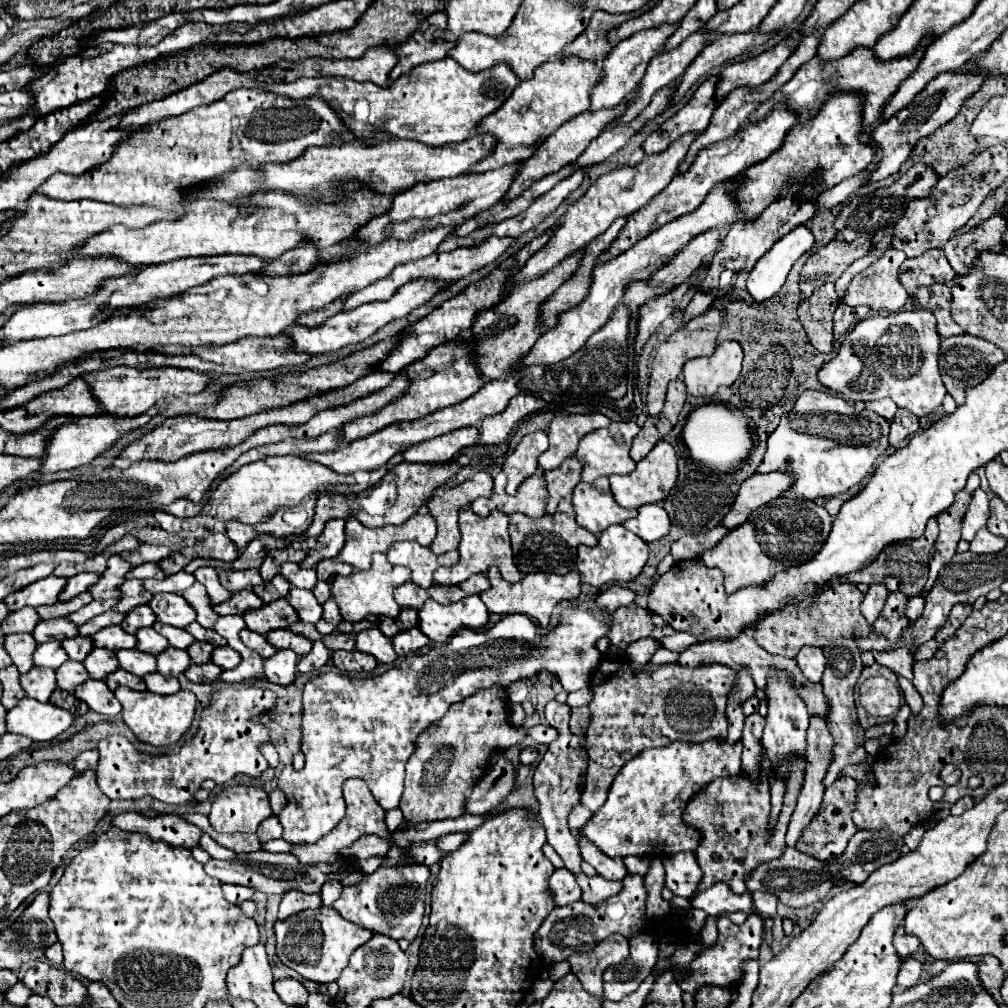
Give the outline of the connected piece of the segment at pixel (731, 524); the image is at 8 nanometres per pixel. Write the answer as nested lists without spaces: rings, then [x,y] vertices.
[[[770,472],[770,474],[754,474],[746,478],[740,486],[740,492],[730,508],[730,512],[720,520],[718,526],[724,526],[728,530],[740,526],[748,514],[762,504],[770,502],[772,498],[778,498],[782,492],[788,490],[792,484],[792,476],[784,472]]]

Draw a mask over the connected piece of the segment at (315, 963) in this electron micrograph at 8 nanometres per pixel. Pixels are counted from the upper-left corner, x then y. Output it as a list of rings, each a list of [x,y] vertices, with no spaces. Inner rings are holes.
[[[320,906],[316,910],[302,910],[288,916],[286,920],[276,920],[274,934],[276,934],[276,954],[282,960],[282,964],[296,970],[302,978],[318,984],[336,982],[342,970],[346,968],[350,954],[374,936],[372,930],[360,928],[344,920],[330,906]]]

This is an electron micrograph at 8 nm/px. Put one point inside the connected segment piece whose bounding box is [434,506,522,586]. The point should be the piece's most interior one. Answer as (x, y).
(485, 542)

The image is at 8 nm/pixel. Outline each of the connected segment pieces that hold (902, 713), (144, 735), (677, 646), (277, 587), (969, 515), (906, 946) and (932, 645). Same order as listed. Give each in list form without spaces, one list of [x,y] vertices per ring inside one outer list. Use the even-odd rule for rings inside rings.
[[[907,704],[904,705],[906,706],[901,707],[899,713],[894,720],[894,722],[896,723],[892,735],[897,739],[902,738],[906,734],[907,721],[909,716],[911,715],[911,710],[909,706]]]
[[[116,688],[116,698],[122,704],[122,718],[130,726],[130,730],[136,734],[138,740],[148,742],[152,746],[168,746],[180,740],[180,736],[190,728],[196,712],[196,696],[188,690],[180,690],[170,696],[160,696],[154,692],[136,692],[130,688]]]
[[[676,632],[672,636],[660,638],[660,644],[668,650],[674,650],[674,652],[686,650],[690,644],[696,644],[696,642],[698,642],[698,638],[694,634],[688,634],[688,632]]]
[[[276,574],[270,582],[252,588],[252,592],[256,592],[262,600],[266,598],[266,600],[264,600],[266,604],[268,604],[268,602],[274,602],[274,600],[270,600],[270,598],[276,598],[276,600],[286,598],[286,596],[288,596],[288,590],[290,590],[290,584],[286,582],[286,578],[284,578],[282,574]]]
[[[976,488],[976,492],[972,494],[972,500],[968,504],[968,510],[964,514],[962,538],[970,542],[976,534],[976,530],[986,526],[986,520],[988,520],[988,496],[982,492],[982,488]]]
[[[898,926],[896,934],[894,934],[894,948],[898,950],[900,956],[906,956],[906,954],[912,954],[916,952],[920,946],[920,942],[914,938],[914,936],[908,936],[904,932],[904,926]]]
[[[936,638],[928,640],[926,644],[918,644],[918,648],[916,648],[916,660],[932,658],[936,654],[936,650],[938,650],[938,640]]]

